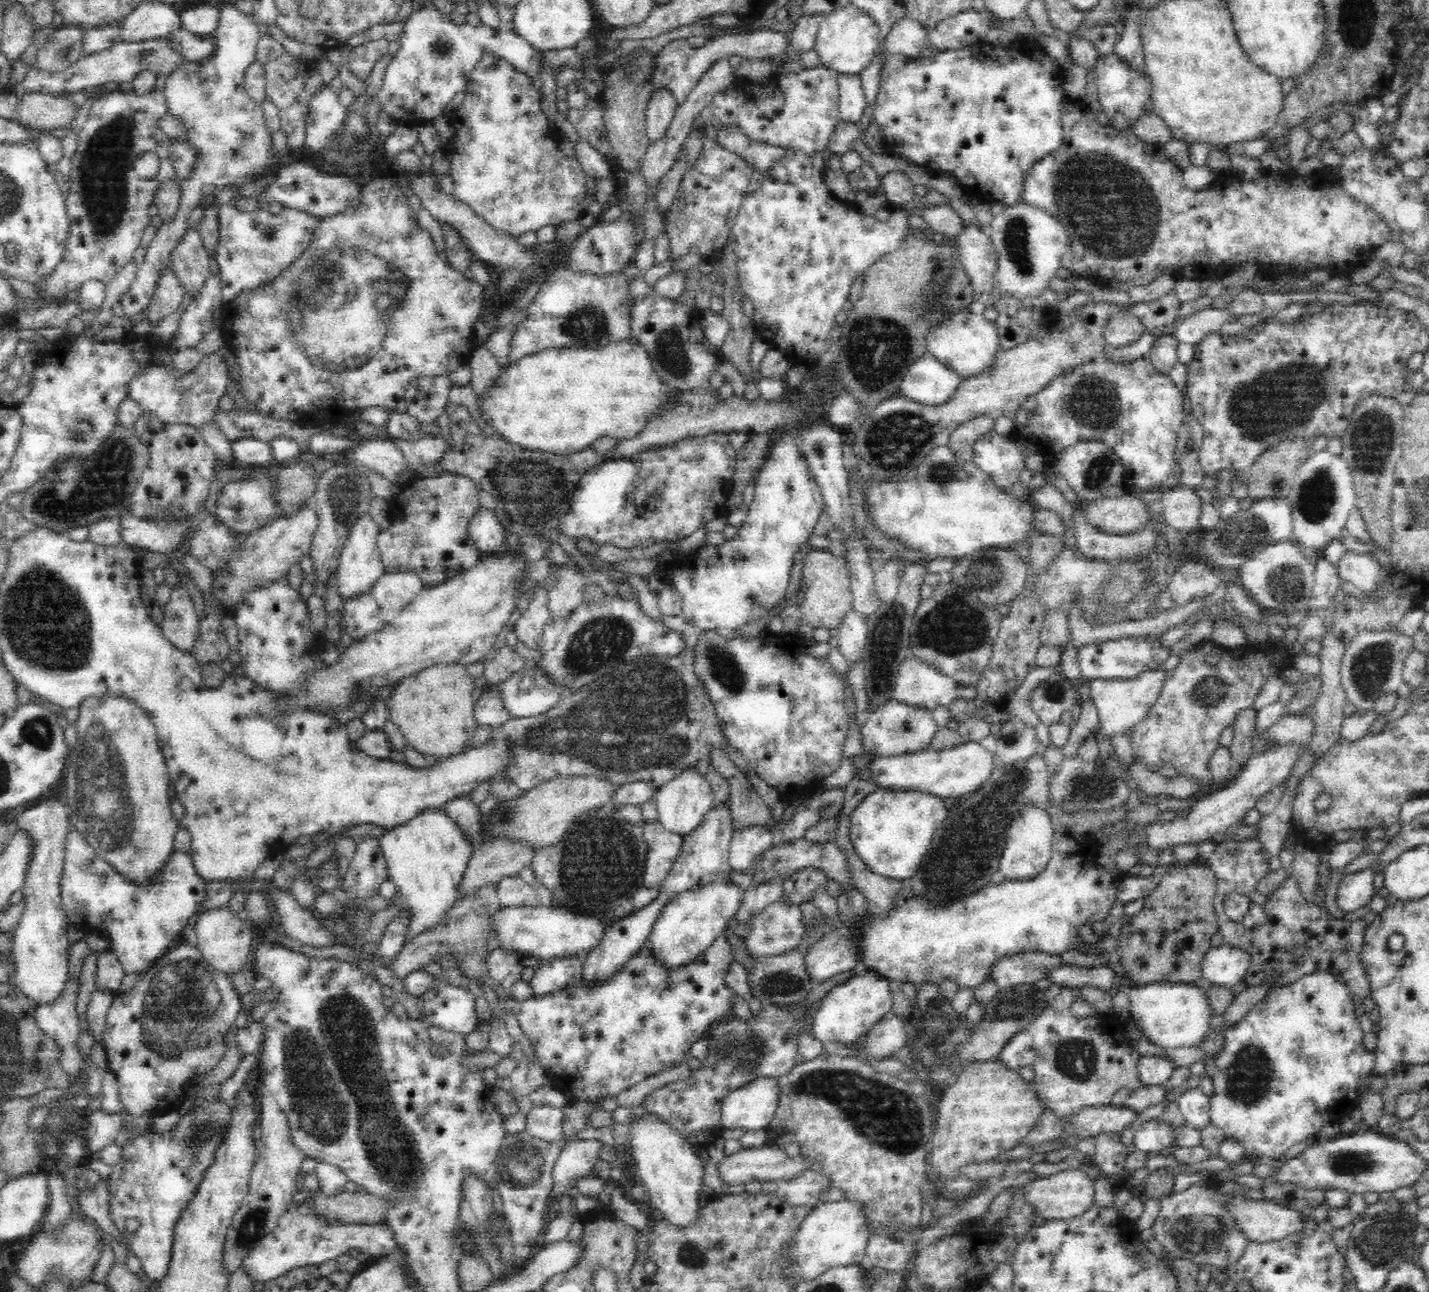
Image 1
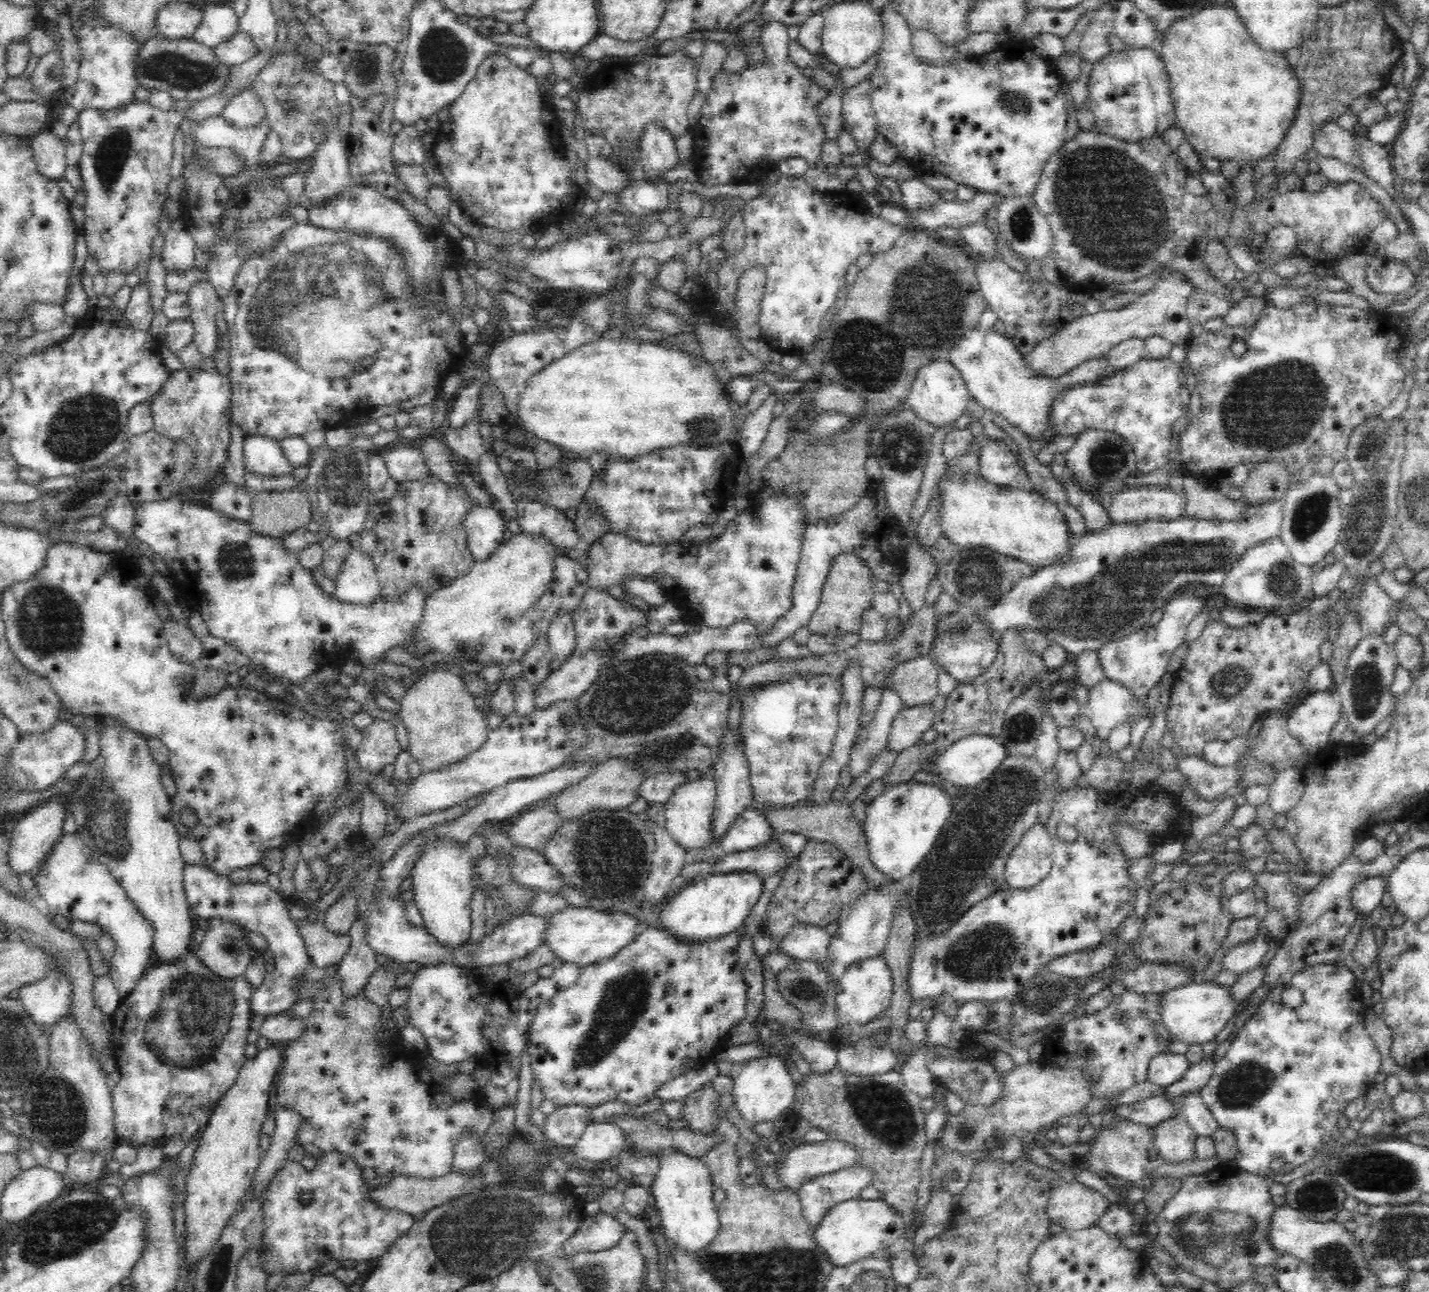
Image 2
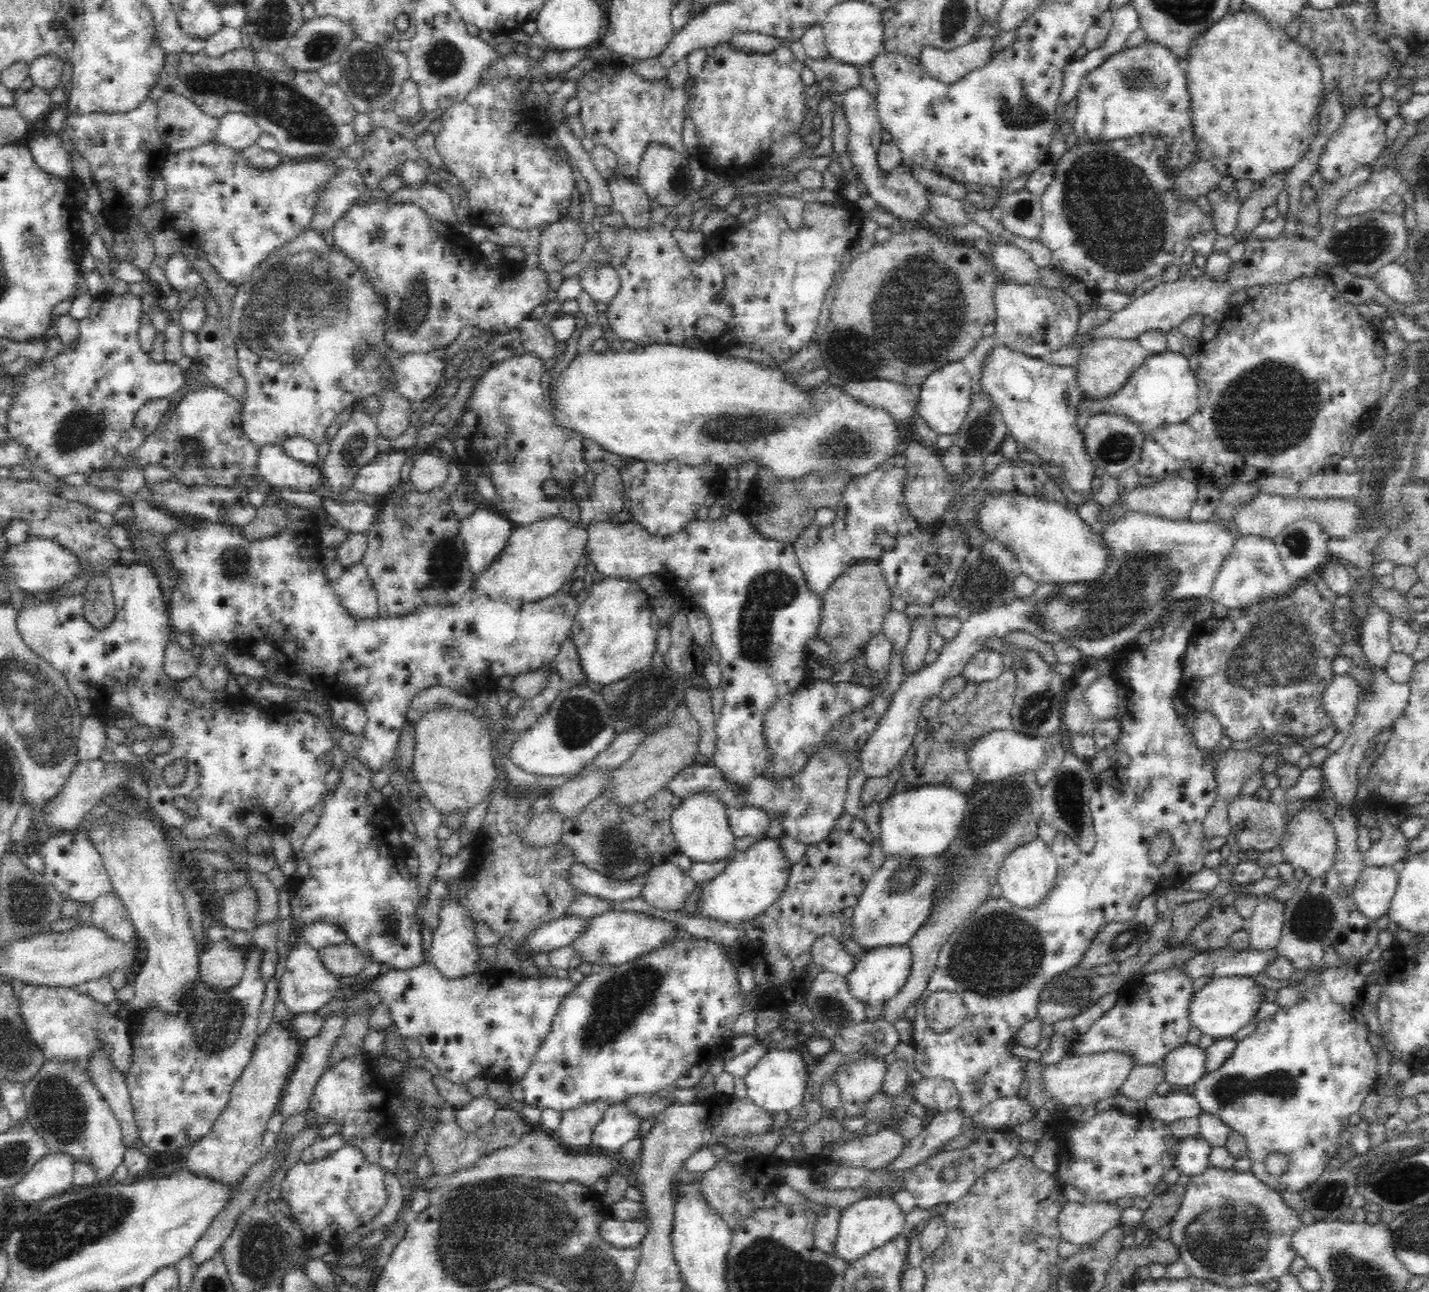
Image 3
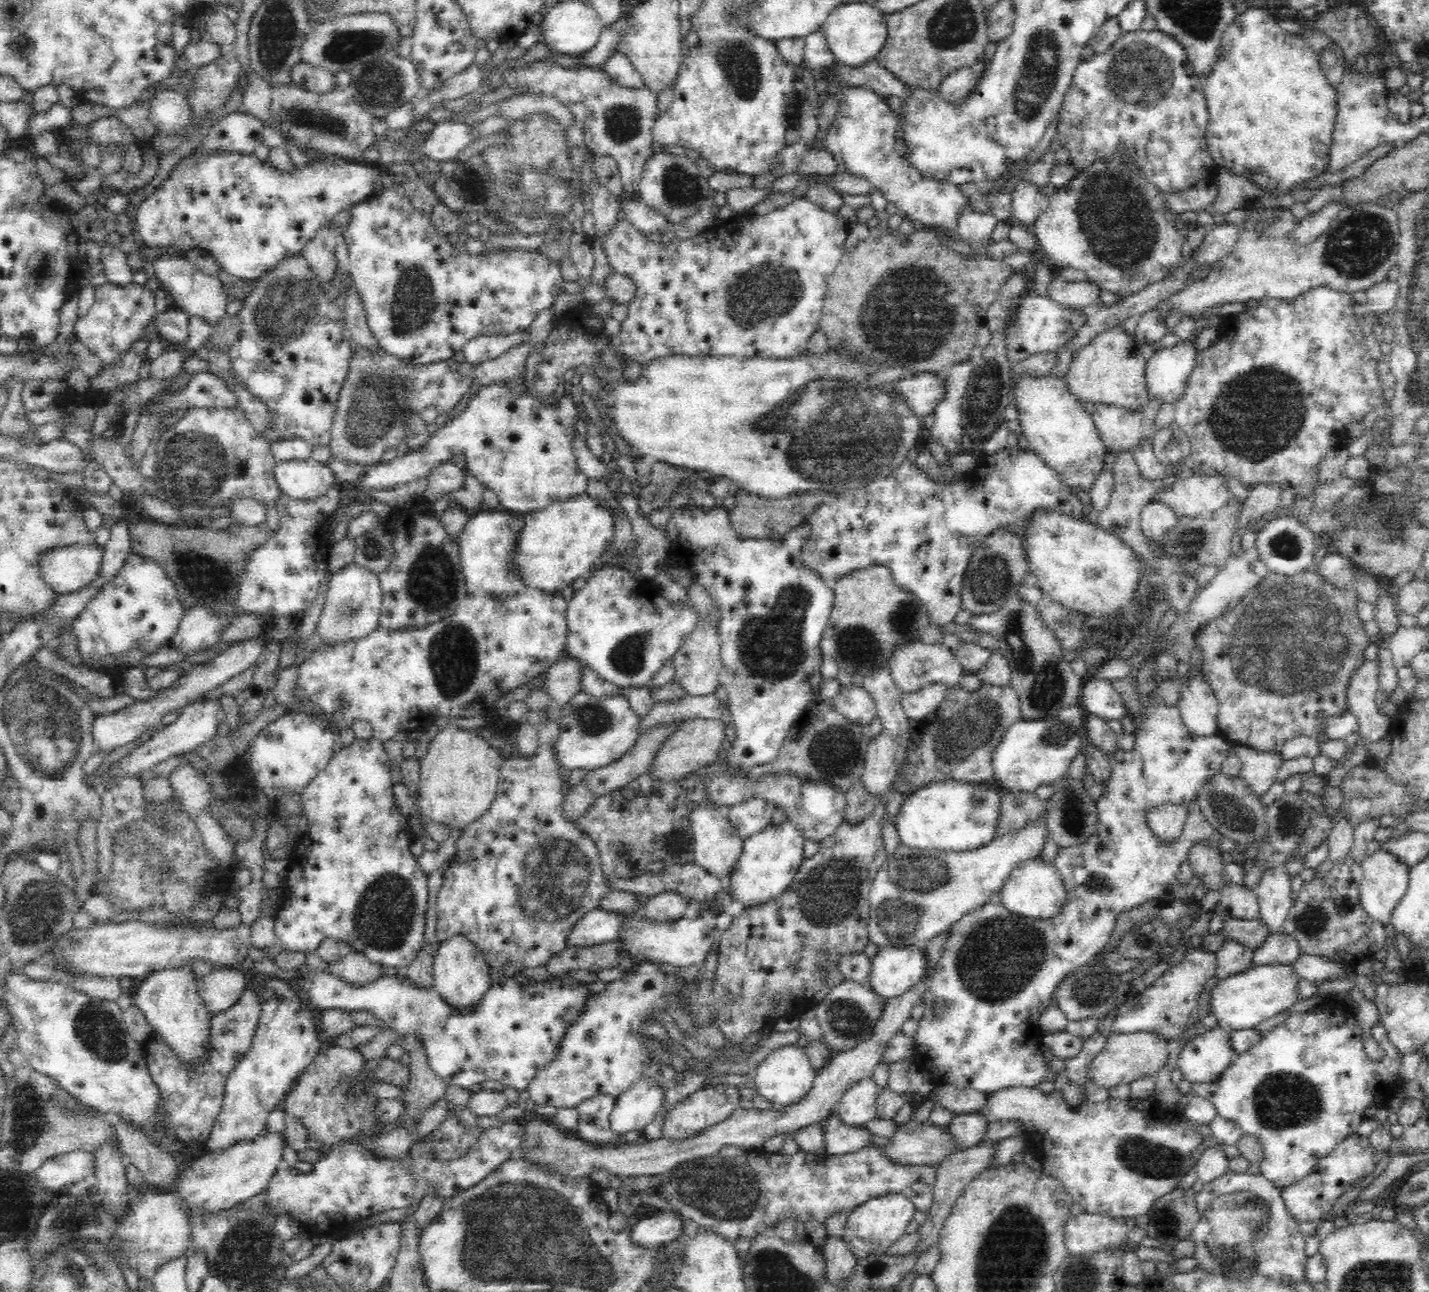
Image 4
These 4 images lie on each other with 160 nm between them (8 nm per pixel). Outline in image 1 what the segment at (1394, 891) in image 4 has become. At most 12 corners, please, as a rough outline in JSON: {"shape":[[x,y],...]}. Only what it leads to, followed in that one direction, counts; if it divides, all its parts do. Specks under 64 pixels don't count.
{"shape":[[1374,868],[1343,874],[1336,908],[1356,911],[1376,894]]}

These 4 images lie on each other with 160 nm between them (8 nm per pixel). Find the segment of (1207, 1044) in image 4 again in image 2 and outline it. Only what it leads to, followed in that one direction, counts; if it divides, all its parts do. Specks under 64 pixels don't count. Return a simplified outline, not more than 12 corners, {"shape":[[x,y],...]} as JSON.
{"shape":[[1160,1052],[1146,1064],[1146,1080],[1166,1086],[1189,1066],[1183,1055]]}

